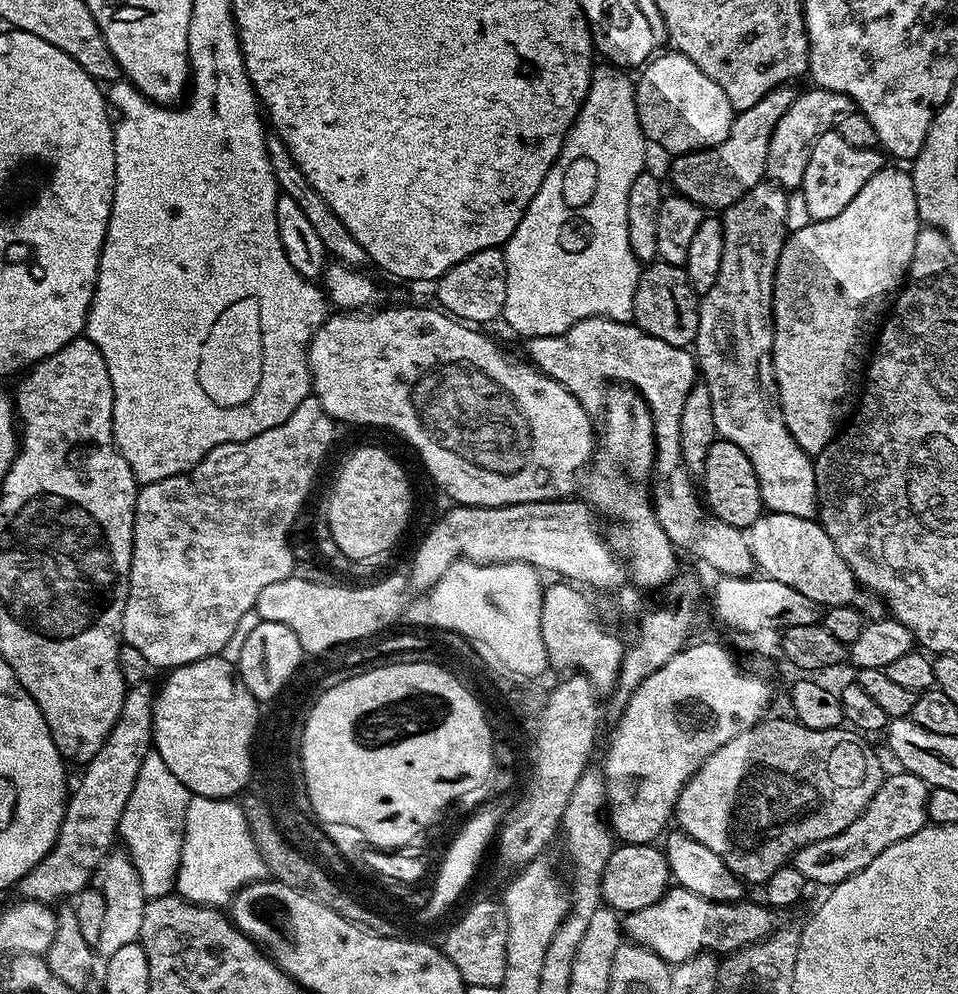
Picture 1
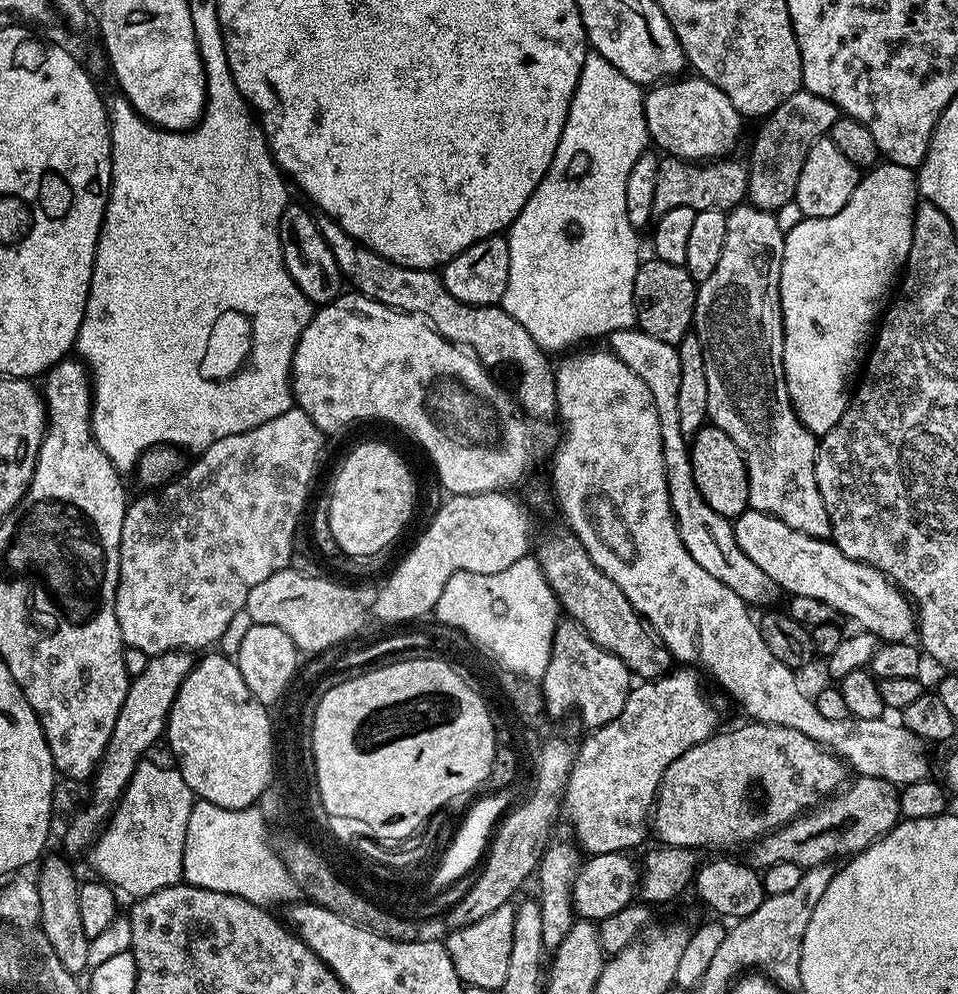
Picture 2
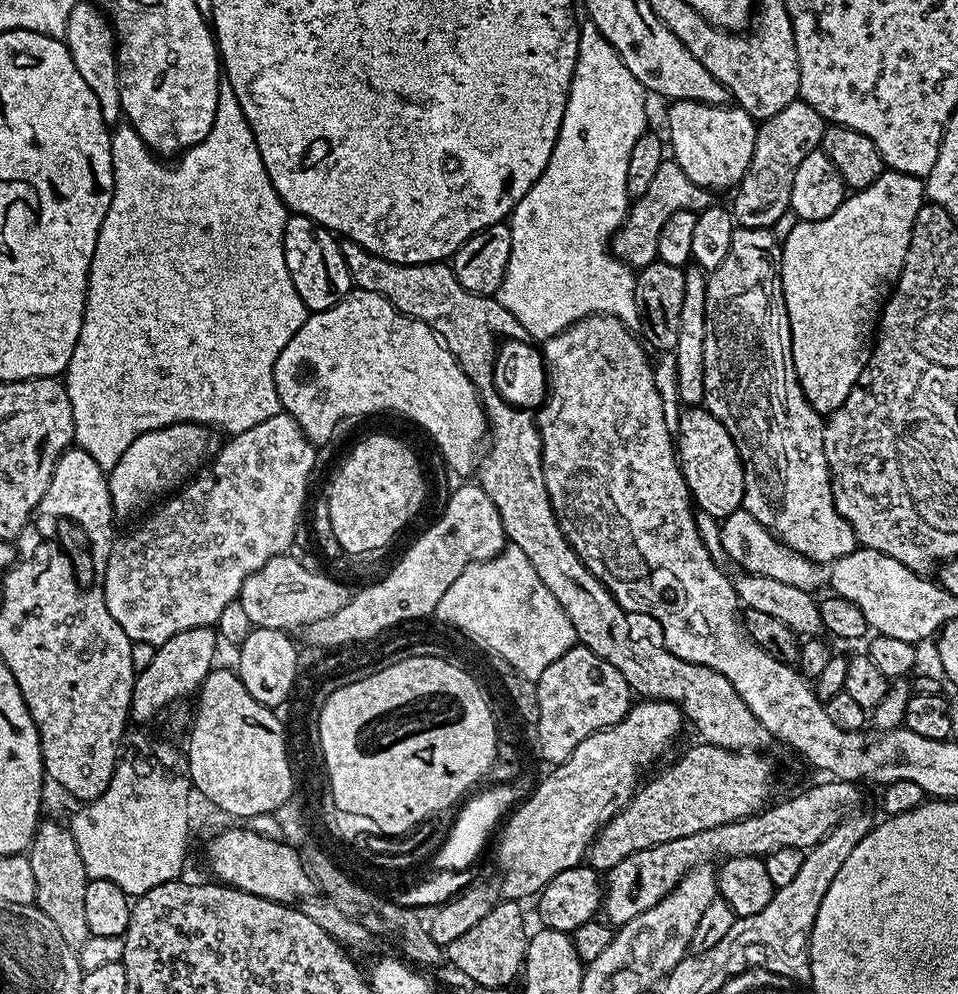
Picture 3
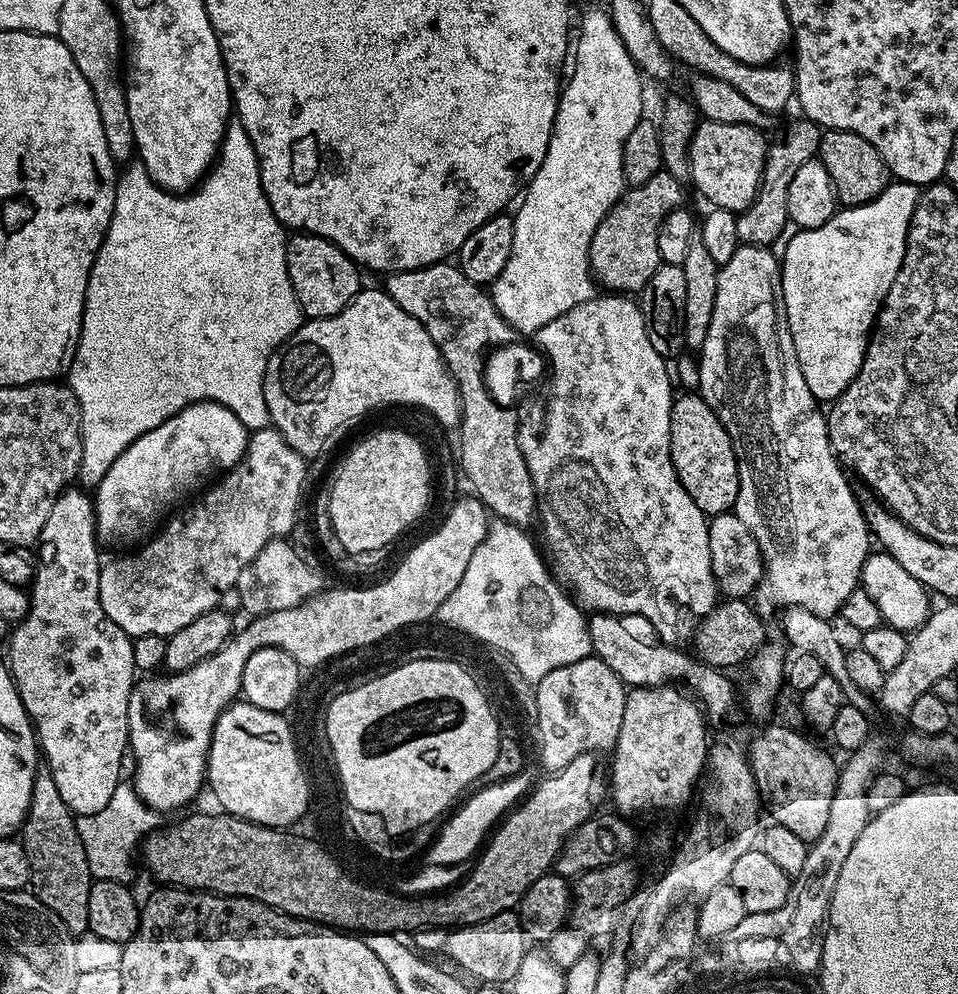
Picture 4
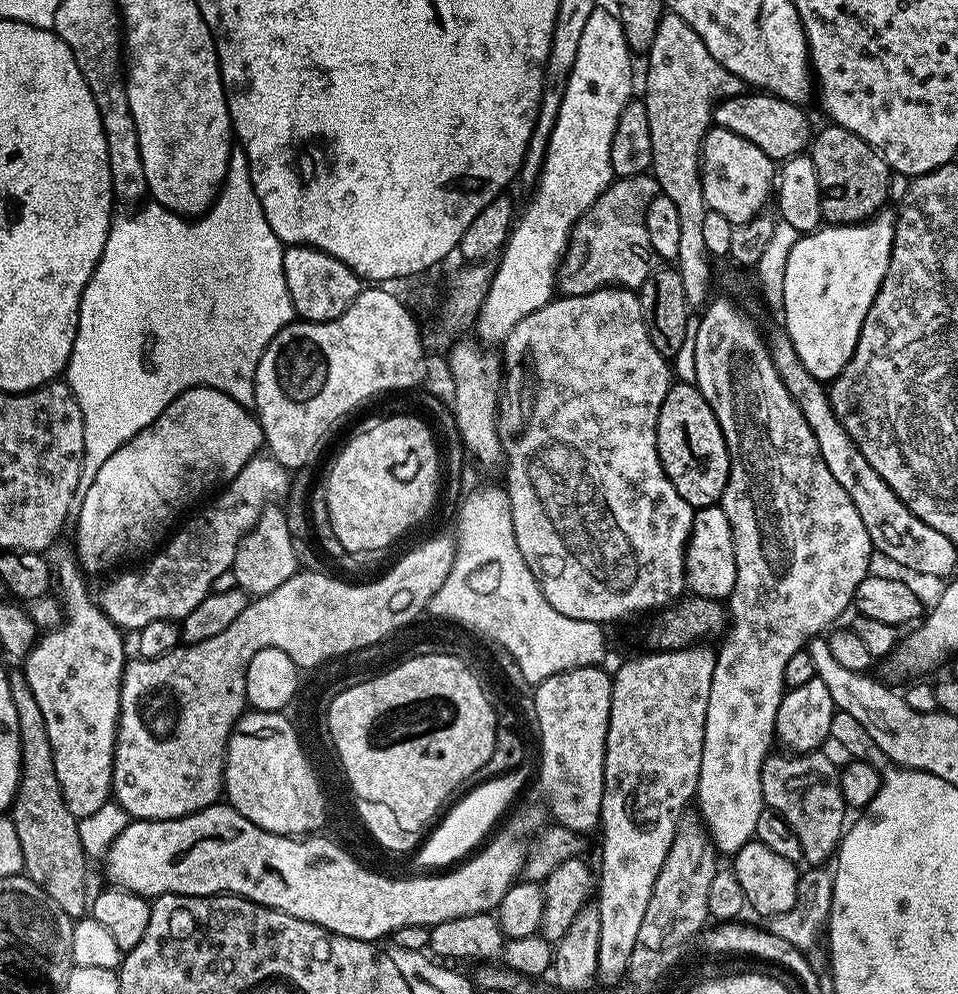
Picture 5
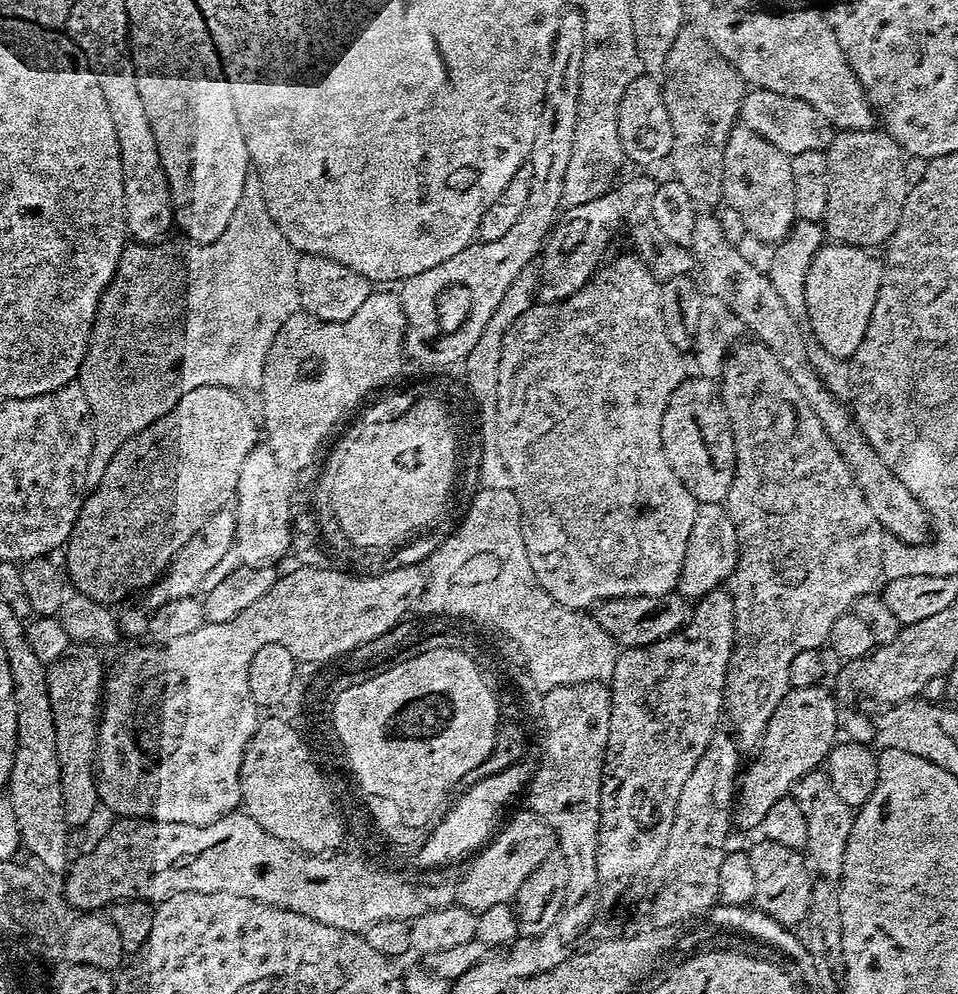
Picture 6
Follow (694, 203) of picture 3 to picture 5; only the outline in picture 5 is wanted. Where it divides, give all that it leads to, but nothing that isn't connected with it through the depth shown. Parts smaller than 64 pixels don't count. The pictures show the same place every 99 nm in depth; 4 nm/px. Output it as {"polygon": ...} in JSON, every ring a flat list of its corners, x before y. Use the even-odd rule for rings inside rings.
{"polygon":[[651,174,613,179,611,186,593,202,586,215,580,217,572,233,566,271,562,276,564,296,585,296,597,292,599,288,613,286,643,289,644,283,658,268,658,257,650,242,650,230,646,228,650,204,658,195,661,195,660,183]]}

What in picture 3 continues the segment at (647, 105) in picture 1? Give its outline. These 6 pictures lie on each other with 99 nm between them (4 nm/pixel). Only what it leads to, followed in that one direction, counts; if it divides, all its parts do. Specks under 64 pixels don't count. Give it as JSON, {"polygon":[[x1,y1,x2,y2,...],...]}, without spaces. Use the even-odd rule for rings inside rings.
{"polygon":[[673,100,667,107,670,156,678,166,682,166,682,174,713,194,719,194,723,188,735,189,750,166,750,158,754,158,758,124,753,113,739,106,689,100]]}

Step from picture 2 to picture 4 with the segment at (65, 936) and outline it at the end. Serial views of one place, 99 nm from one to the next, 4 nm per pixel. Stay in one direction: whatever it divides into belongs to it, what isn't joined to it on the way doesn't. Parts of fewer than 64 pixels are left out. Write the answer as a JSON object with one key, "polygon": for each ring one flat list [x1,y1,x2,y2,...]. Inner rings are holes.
{"polygon":[[46,770,37,771,28,816,22,829,22,843,28,855,30,884,35,896,50,908,73,934,88,932,88,903,93,876,87,866,86,850,79,840,76,816,62,802,54,778]]}

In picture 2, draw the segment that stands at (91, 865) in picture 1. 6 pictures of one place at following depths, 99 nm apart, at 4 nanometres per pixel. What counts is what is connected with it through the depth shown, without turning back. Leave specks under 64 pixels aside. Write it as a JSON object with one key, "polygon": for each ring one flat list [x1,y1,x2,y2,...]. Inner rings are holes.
{"polygon":[[182,648,170,650,151,657,146,670,131,677,126,690,126,702,122,702,122,710,114,722,114,730,110,730,110,742,106,742,106,750,90,781,92,797,73,814,72,821,64,832,63,851,69,857,76,856,79,852,87,853,92,848,122,798,135,768,159,740,161,743,168,727,168,715,174,706,174,698,178,698,178,690,182,682,186,682,193,663,191,651]]}

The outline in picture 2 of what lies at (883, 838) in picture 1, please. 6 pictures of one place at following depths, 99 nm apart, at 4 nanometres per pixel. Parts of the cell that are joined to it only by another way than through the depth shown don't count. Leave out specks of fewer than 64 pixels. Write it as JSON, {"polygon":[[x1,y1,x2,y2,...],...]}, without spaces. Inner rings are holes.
{"polygon":[[856,776,853,781,852,788,850,784,827,797,819,806,756,841,747,849,747,863,757,870,778,862,794,862,794,866,799,868,813,868,819,864,832,864,839,856,857,856,878,842,902,819,900,788,886,782,886,778]]}

